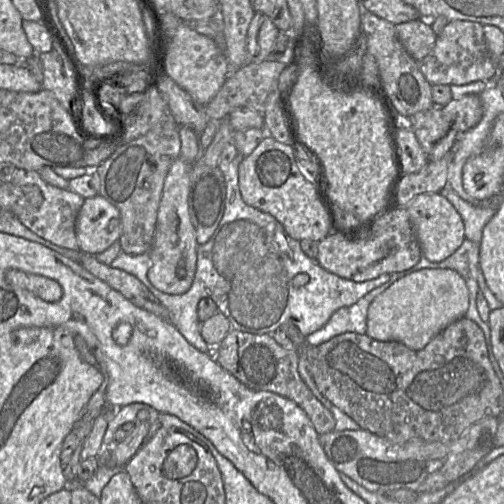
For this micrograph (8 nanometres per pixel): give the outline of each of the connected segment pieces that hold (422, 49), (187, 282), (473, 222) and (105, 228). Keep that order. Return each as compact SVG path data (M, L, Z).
M422 18L397 24L395 31L404 48L416 61L421 61L432 51L437 37L430 21Z
M180 157L172 163L164 181L155 232L149 249L147 278L153 287L166 294L186 293L191 288L196 273L199 245L188 208L192 165L193 163L187 163Z
M449 184L440 191L440 194L454 206L461 216L465 238L479 244L484 226L493 217L502 201L502 192L483 199L481 202L484 203L478 204L460 198Z
M99 194L84 199L75 221L75 235L81 252L100 254L121 236L119 211Z

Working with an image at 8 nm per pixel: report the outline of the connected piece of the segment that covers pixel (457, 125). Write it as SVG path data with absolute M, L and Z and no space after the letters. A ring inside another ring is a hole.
M471 94L454 100L442 106L443 117L448 120L458 132L466 132L474 128L483 115L479 95Z

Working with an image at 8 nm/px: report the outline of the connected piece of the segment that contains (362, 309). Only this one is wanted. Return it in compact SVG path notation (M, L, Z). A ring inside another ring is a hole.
M404 272L391 274L388 282L373 289L352 306L338 309L321 329L306 337L306 342L311 346L317 346L347 332L366 334L367 312L370 304L402 276Z

